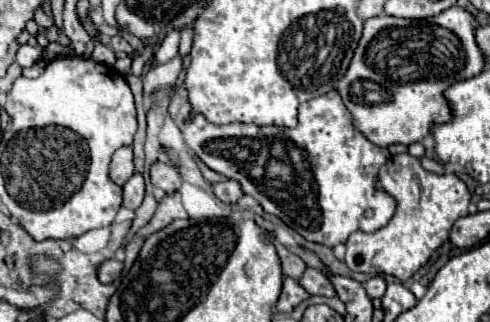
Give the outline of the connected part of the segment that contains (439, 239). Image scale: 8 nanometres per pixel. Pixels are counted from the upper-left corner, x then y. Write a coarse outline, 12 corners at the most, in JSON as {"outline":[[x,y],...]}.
{"outline":[[392,155],[376,189],[390,223],[352,233],[346,265],[410,279],[468,215],[454,173]]}

